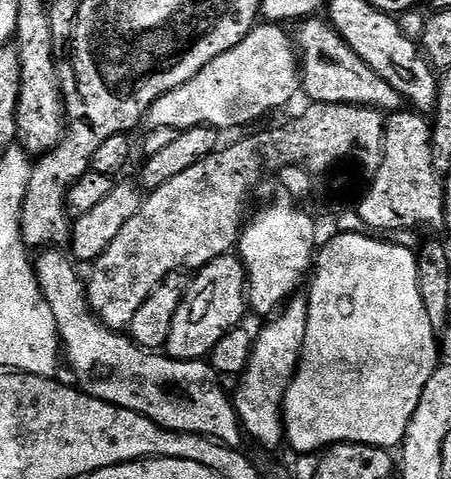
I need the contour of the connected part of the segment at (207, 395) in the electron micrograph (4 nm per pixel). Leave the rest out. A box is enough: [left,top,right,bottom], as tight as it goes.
[37,248,245,447]

